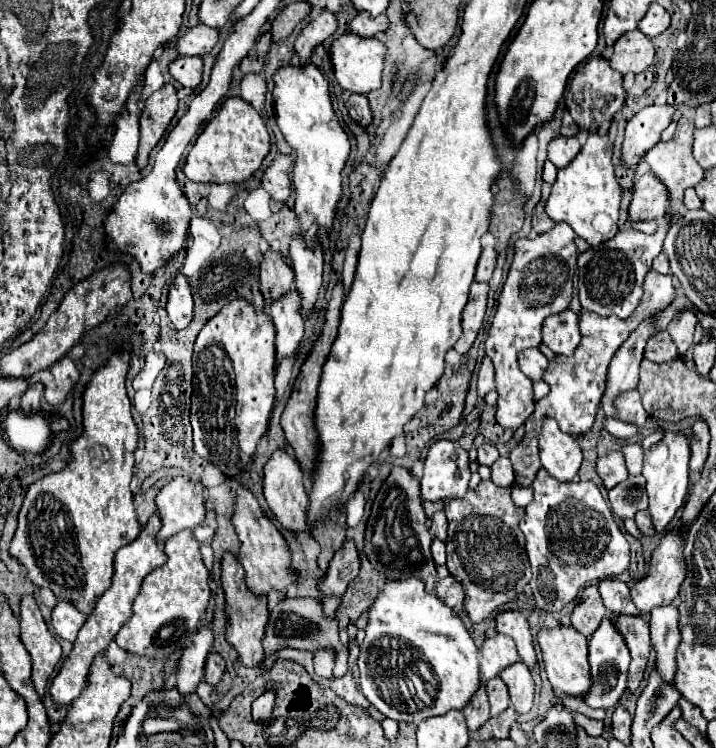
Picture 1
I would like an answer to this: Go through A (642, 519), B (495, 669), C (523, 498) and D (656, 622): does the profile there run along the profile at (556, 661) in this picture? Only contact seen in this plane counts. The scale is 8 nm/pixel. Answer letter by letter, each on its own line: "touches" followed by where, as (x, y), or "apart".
A: apart
B: apart
C: apart
D: apart

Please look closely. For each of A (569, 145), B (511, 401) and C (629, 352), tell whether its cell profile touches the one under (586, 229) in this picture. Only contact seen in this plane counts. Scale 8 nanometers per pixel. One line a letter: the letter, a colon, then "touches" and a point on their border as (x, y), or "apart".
A: touches (572, 159)
B: touches (569, 226)
C: apart

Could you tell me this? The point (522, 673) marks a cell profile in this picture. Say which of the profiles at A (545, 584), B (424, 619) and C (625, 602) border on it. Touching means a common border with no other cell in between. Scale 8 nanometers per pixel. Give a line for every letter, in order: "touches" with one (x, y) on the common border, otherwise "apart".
A: apart
B: apart
C: apart

